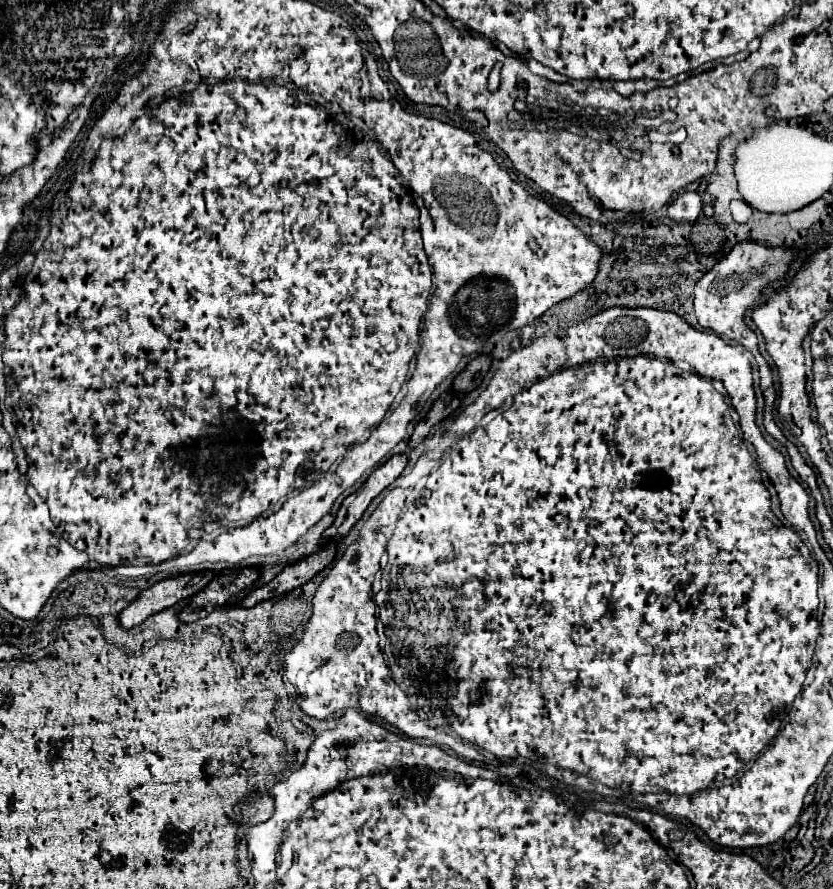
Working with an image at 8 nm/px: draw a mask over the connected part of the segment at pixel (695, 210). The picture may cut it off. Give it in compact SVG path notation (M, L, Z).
M686 191L674 199L674 203L668 207L668 217L672 221L686 221L694 223L702 211L702 197L698 193Z

